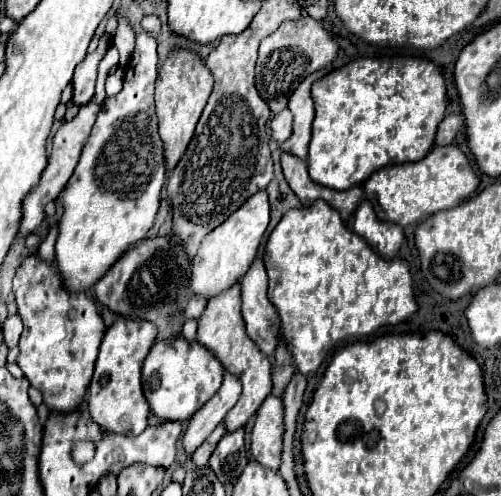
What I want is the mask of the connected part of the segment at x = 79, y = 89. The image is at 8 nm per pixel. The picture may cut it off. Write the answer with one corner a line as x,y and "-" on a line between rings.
102,36
98,42
98,48
94,52
90,52
74,70
74,78
72,78
72,86
74,86
74,94
72,94
72,104
76,106
84,106
92,100
94,96
94,80
96,80
96,68
98,62
102,60
104,52
110,46
110,38

